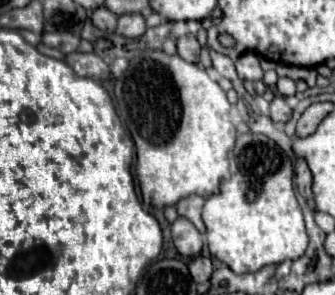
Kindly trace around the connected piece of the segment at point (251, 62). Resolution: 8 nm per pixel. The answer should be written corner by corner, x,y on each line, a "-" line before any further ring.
244,52
238,60
236,60
236,70
238,70
238,76
242,80
262,80
264,72
260,68
260,62
258,62
258,56
254,52

